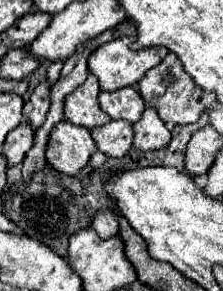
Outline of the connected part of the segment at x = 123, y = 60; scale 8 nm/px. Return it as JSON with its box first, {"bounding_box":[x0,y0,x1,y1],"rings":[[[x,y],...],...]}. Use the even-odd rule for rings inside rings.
{"bounding_box":[88,36,168,92],"rings":[[[122,36],[98,46],[94,54],[90,54],[88,66],[90,72],[98,78],[100,88],[112,92],[138,84],[138,80],[166,54],[168,50],[162,46],[132,50],[130,38]]]}

